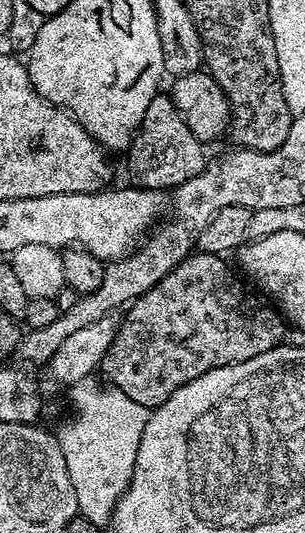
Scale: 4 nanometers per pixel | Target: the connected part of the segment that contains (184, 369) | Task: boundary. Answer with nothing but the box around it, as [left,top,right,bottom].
[102,253,285,409]

